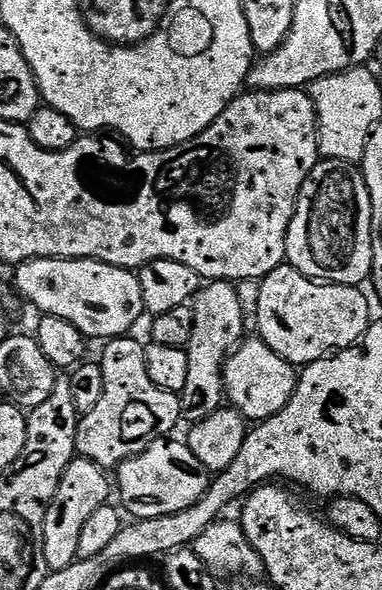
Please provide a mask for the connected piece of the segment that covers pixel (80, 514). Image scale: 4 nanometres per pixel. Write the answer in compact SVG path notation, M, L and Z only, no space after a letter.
M79 456L73 458L66 468L62 480L58 484L58 492L54 492L54 500L46 512L44 525L44 543L42 552L46 556L49 571L70 568L72 562L78 559L78 539L86 520L98 512L109 501L108 493L113 493L114 486L106 475L105 467L94 464Z

